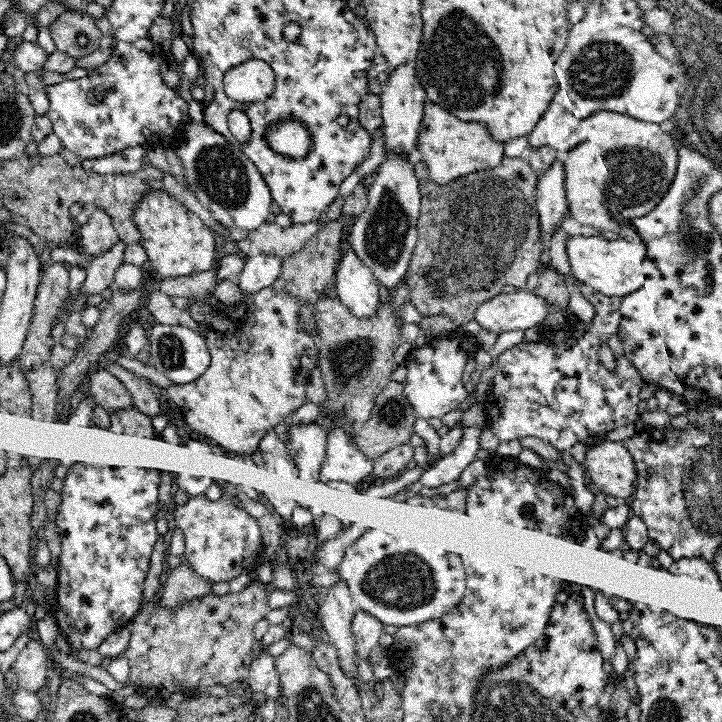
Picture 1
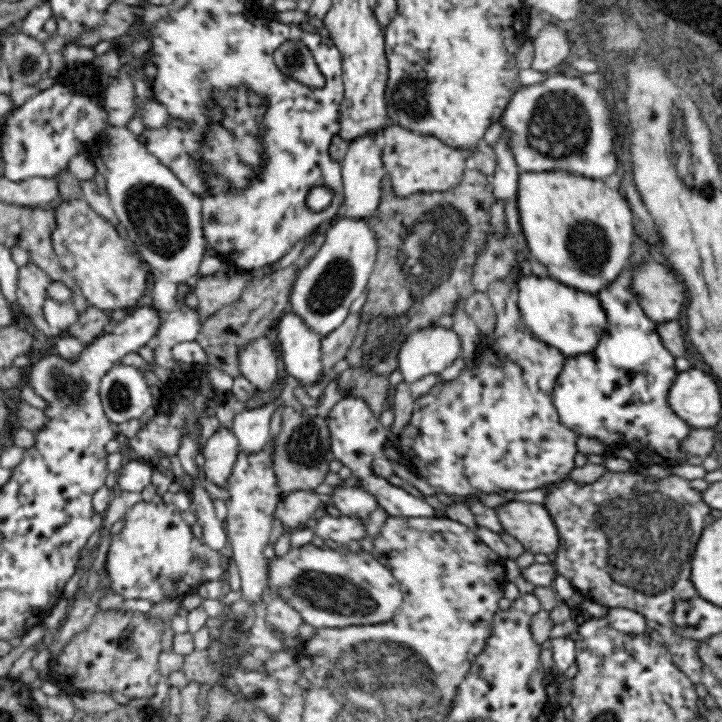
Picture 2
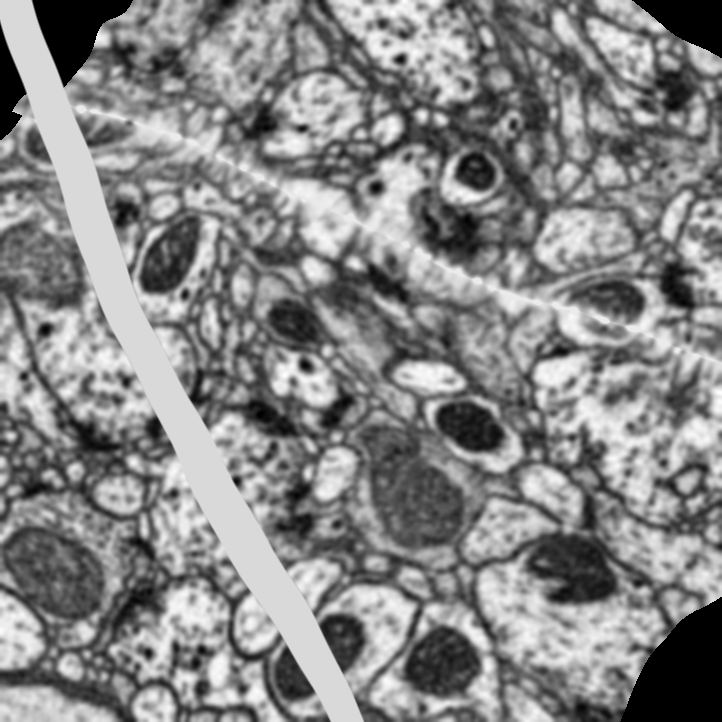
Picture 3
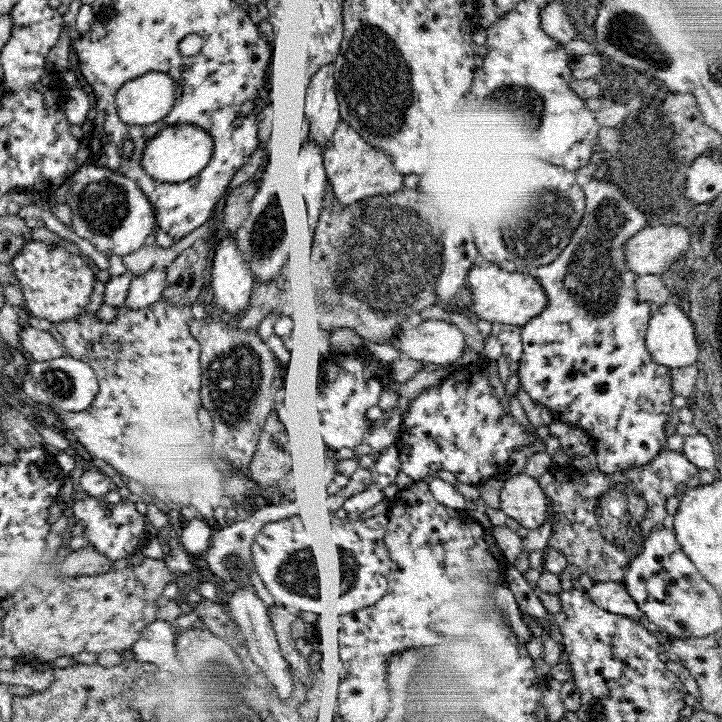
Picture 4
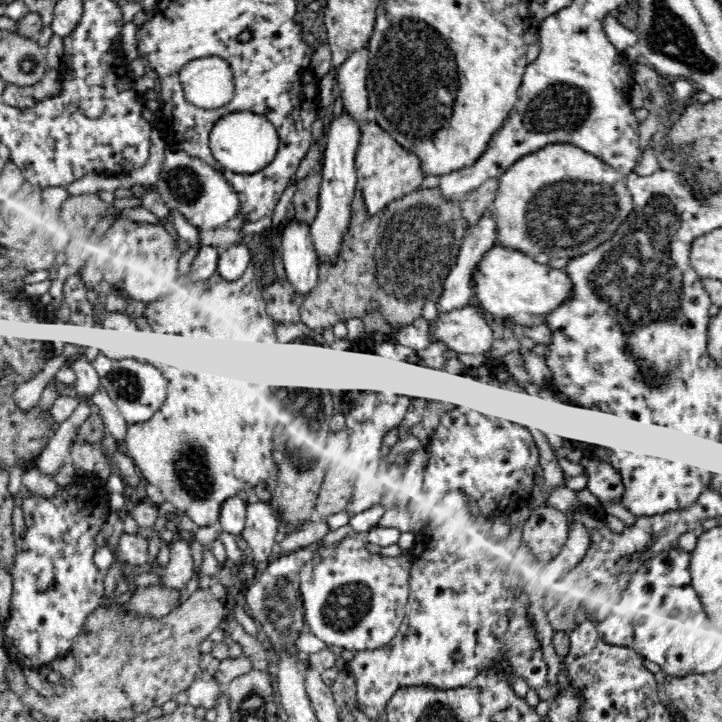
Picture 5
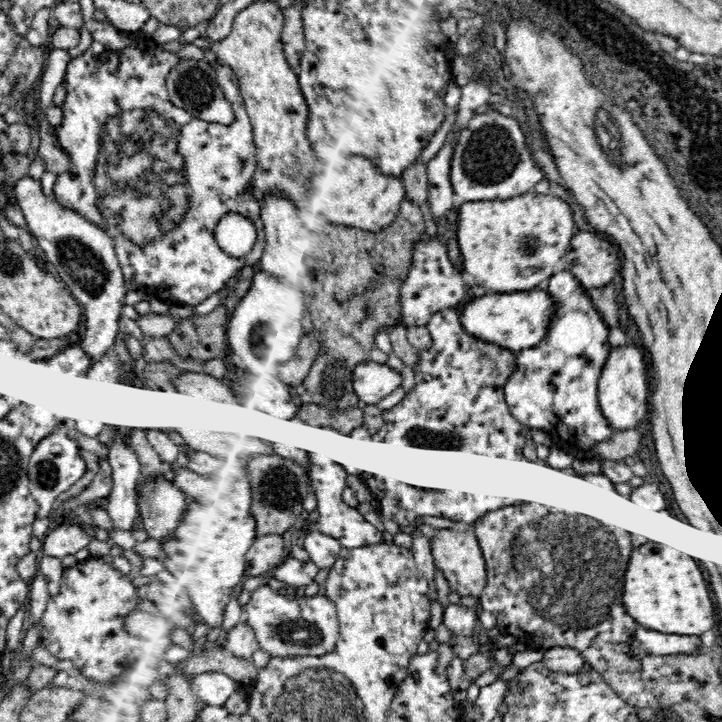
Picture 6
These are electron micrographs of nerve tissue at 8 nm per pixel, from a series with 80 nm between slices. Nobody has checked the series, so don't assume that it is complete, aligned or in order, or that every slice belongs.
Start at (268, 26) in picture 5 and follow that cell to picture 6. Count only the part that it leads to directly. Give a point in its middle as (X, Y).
(170, 253)

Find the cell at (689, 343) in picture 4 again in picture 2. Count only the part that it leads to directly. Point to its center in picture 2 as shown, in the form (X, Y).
(695, 397)

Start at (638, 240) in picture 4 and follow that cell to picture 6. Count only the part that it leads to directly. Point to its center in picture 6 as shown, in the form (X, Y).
(597, 263)

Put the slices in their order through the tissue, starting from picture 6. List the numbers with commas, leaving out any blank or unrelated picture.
6, 2, 3, 1, 4, 5

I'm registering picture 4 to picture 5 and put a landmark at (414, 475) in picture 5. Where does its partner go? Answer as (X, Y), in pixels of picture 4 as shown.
(395, 450)

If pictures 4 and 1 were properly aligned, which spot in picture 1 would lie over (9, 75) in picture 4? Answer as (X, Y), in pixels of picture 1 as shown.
(121, 36)

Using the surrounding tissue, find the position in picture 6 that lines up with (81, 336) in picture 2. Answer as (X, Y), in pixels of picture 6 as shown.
(10, 406)

